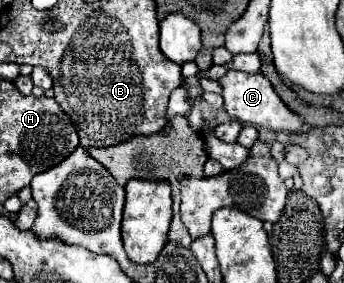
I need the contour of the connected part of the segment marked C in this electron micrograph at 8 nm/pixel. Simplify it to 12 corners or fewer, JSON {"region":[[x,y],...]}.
{"region":[[228,71],[224,109],[242,123],[300,131],[262,73]]}

